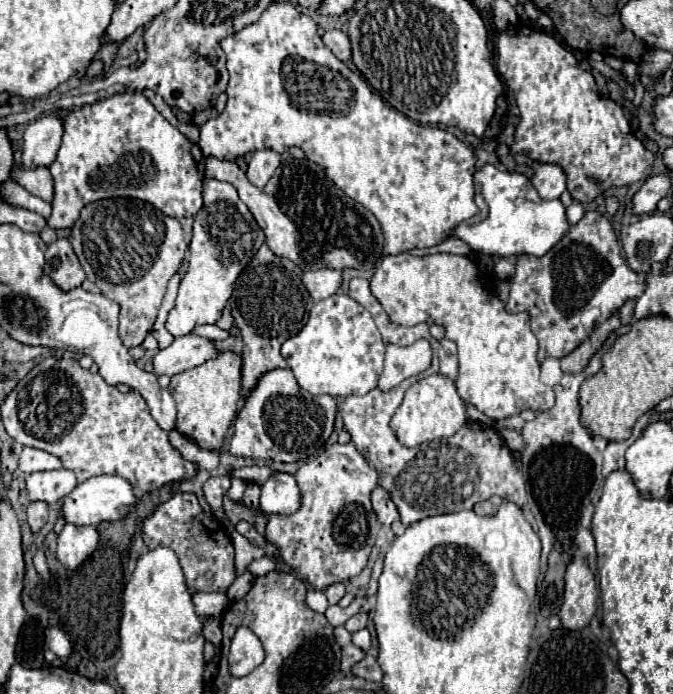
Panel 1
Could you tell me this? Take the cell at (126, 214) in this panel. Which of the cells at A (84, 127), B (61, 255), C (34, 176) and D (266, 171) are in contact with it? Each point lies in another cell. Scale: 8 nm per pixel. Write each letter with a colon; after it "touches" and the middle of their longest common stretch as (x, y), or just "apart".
A: touches (125, 197)
B: touches (77, 257)
C: apart
D: apart

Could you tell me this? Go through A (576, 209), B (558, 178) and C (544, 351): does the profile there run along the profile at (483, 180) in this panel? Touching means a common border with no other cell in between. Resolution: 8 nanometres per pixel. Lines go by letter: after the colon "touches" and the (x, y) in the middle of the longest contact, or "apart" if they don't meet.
A: touches (567, 218)
B: touches (540, 195)
C: touches (547, 252)

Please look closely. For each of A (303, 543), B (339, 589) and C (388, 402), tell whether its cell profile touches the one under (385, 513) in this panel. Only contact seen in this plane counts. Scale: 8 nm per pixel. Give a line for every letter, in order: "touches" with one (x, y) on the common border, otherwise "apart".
A: touches (372, 507)
B: apart
C: touches (391, 499)

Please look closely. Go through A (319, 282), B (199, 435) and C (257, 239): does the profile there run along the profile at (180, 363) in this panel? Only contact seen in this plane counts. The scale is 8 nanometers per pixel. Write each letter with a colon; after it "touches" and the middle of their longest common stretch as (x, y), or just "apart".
A: apart
B: touches (196, 366)
C: touches (182, 336)

